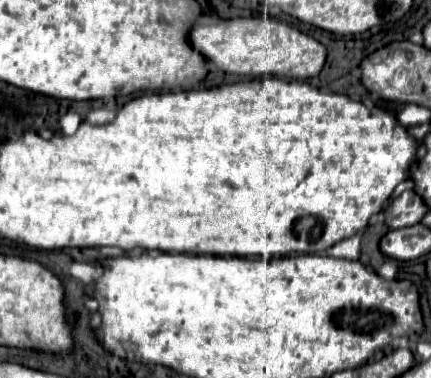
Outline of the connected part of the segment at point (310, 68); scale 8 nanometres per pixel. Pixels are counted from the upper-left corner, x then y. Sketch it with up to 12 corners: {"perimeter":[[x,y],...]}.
{"perimeter":[[272,17],[196,25],[190,43],[236,75],[316,77],[326,47]]}

